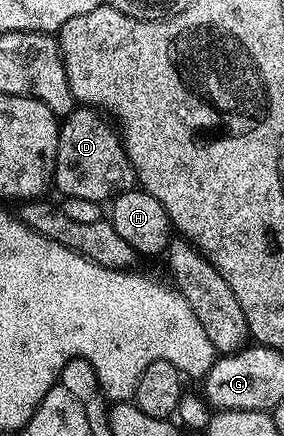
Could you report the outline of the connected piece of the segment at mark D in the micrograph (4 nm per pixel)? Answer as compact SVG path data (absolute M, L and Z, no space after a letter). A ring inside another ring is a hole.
M76 107L68 117L62 118L53 185L54 188L60 189L63 197L93 199L100 203L107 203L136 184L135 169L127 162L127 153L123 150L122 140L111 141L112 126L110 124L107 126L102 119L104 120L96 110L90 107Z

